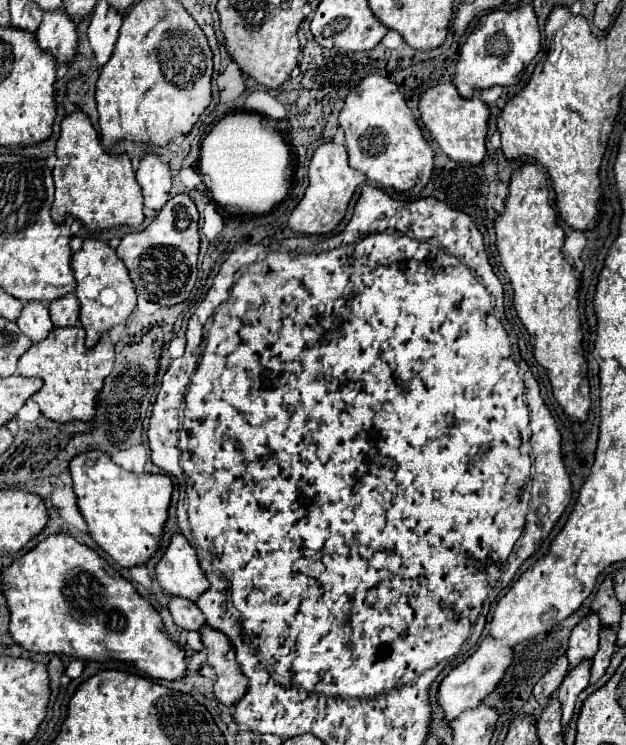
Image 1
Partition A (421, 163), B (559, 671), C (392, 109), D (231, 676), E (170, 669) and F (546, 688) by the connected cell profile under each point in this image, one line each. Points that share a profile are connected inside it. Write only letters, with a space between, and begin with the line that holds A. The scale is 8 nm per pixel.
A C
B F
D
E

